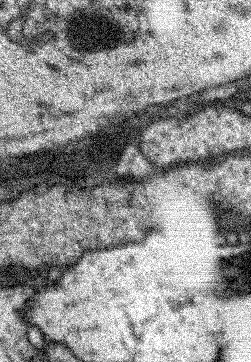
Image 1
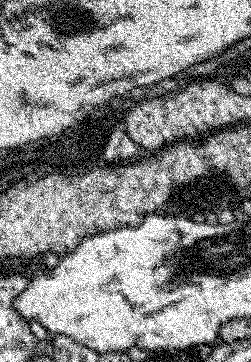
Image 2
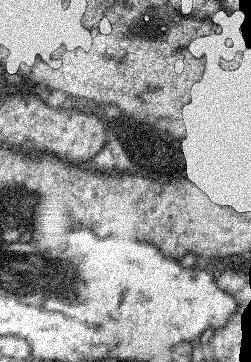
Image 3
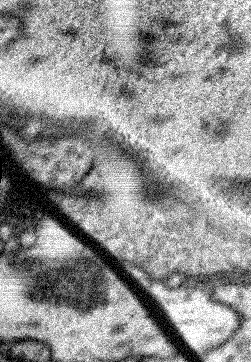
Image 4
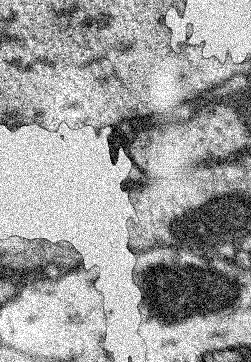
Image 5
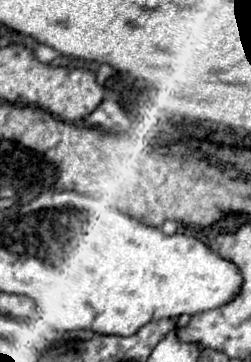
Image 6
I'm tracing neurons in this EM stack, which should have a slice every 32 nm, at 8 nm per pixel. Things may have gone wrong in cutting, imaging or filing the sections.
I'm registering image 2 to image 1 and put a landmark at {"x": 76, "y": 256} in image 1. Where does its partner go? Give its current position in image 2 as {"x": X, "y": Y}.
{"x": 72, "y": 244}

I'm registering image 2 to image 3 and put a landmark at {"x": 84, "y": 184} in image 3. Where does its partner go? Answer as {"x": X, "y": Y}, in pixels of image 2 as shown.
{"x": 149, "y": 172}

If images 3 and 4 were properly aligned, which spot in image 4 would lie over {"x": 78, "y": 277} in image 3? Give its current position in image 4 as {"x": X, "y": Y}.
{"x": 94, "y": 280}

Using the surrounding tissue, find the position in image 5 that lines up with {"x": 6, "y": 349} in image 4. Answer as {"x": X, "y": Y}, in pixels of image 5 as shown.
{"x": 250, "y": 357}

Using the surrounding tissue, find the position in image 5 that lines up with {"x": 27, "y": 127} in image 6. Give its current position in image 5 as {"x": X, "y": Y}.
{"x": 202, "y": 183}

